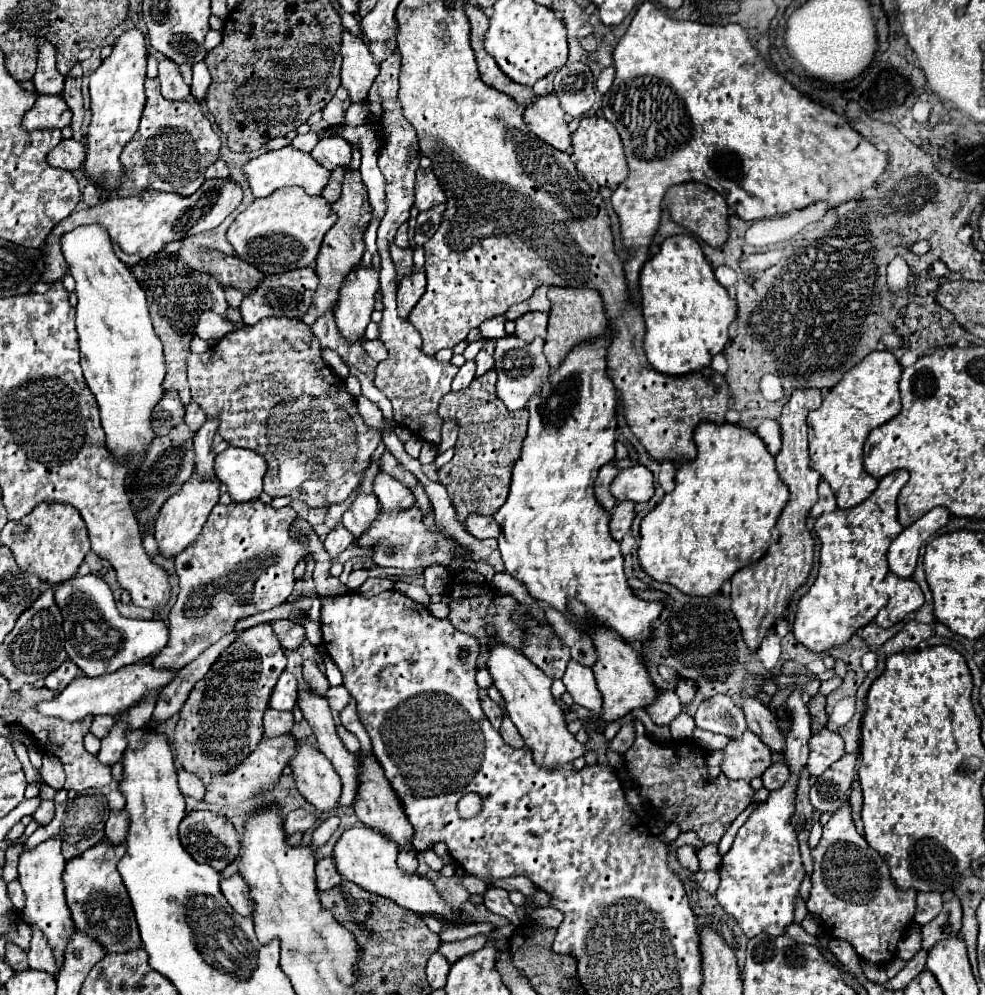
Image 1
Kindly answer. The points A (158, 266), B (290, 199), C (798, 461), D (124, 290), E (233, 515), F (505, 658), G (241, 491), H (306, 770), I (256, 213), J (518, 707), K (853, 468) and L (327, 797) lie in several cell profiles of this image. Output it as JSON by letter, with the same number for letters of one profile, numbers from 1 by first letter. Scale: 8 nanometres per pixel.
{"A":1,"B":2,"C":3,"D":4,"E":5,"F":6,"G":7,"H":8,"I":2,"J":6,"K":9,"L":8}

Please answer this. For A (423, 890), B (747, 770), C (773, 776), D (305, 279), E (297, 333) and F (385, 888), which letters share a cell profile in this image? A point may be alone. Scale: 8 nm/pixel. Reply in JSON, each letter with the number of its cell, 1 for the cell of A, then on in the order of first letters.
{"A":1,"B":2,"C":3,"D":4,"E":5,"F":1}

